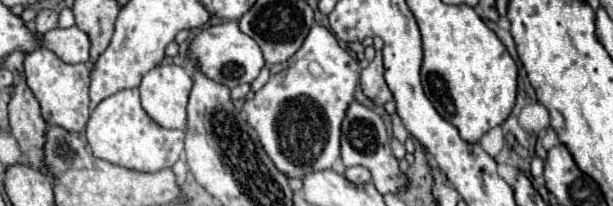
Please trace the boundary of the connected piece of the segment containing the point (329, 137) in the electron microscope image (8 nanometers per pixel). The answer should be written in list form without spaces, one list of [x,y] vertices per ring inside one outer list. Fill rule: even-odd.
[[[314,26],[302,48],[288,60],[286,68],[272,76],[268,84],[256,92],[254,100],[246,100],[244,110],[248,114],[248,124],[256,130],[262,148],[286,178],[302,180],[304,176],[308,176],[308,172],[332,168],[332,164],[340,158],[340,124],[348,104],[354,100],[358,76],[358,60],[338,44],[328,28]]]

